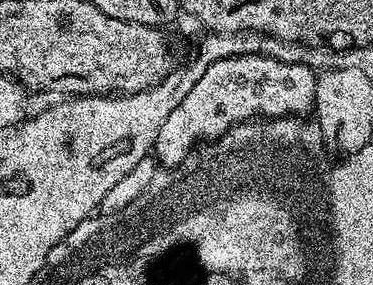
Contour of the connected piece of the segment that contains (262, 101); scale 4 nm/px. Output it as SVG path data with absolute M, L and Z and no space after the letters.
M239 53L231 58L223 58L215 61L200 77L195 88L184 97L179 104L176 113L183 116L189 114L189 122L180 118L176 113L167 116L159 128L159 136L155 147L155 158L162 167L172 168L181 165L198 144L208 143L213 140L213 118L240 118L241 114L249 114L249 110L269 110L269 119L283 116L285 110L297 111L301 106L301 112L310 102L285 102L285 98L305 98L305 94L297 94L297 90L309 90L309 98L316 96L317 78L309 78L310 67L301 62L284 62L274 56L261 53Z

